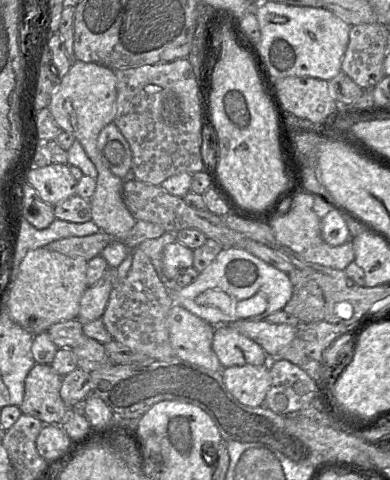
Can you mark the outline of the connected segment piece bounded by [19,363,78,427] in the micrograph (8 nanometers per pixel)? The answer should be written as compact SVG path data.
M36 363L33 368L28 373L25 379L24 396L21 405L19 406L22 414L30 415L43 423L45 425L59 425L61 427L62 423L67 420L73 409L78 408L68 408L60 396L60 389L62 385L62 377L59 375L51 365L38 364Z

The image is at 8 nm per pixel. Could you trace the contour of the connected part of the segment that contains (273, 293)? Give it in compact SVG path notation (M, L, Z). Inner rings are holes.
M224 247L209 266L199 273L189 285L170 292L174 304L203 319L211 325L227 325L237 320L259 321L268 315L283 310L292 297L292 285L288 273L278 270L244 248Z

